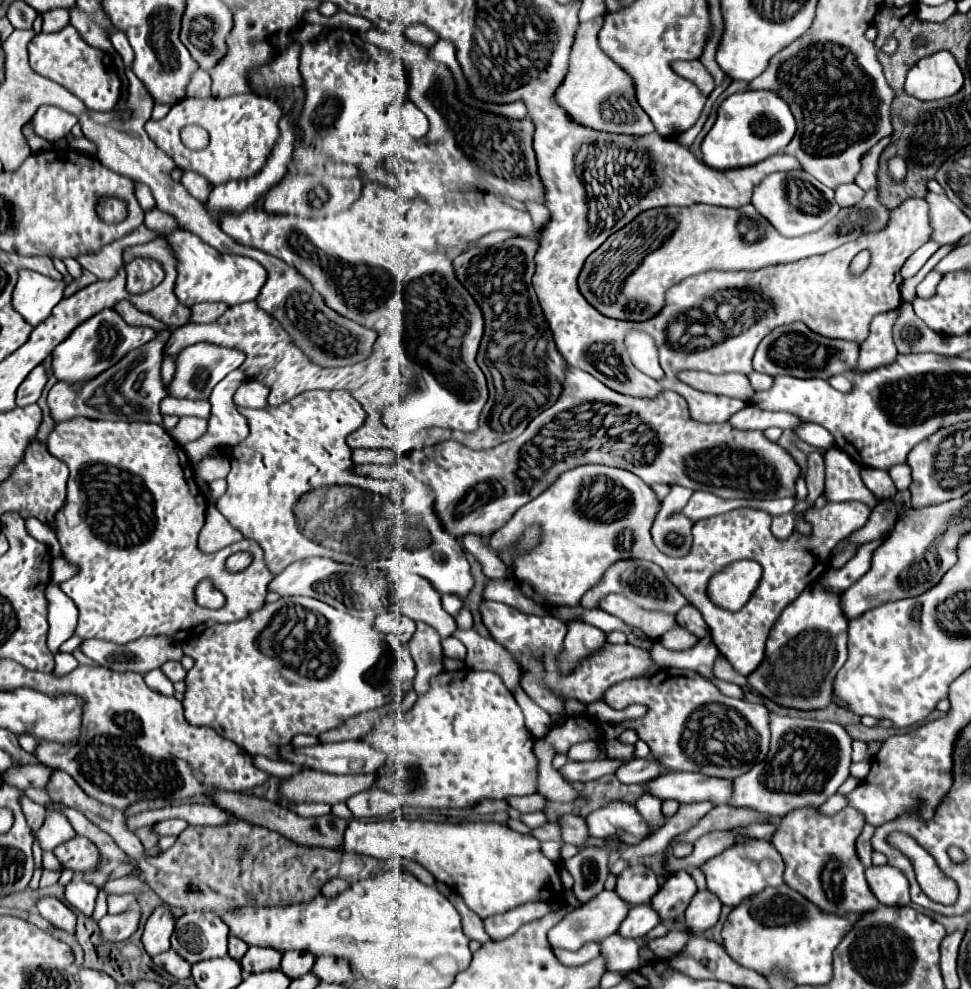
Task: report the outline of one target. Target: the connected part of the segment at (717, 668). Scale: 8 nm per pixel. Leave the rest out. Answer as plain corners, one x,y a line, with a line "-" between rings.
719,655
719,657
715,659
715,663
713,663
713,675
715,675
717,679
721,679
721,681
735,683
735,685
739,685
739,687
743,687
743,689
747,687
747,677
739,675
737,671
733,671
731,663
729,663
723,655

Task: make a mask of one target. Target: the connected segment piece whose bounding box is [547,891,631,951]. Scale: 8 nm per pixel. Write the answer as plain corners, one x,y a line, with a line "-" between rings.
601,891
597,897
593,897
591,901
587,901
583,907
571,911
569,915
565,915
565,919
561,919
549,933
549,943
551,947
561,947
567,951
577,951
579,947
583,947
589,941
603,941
609,935
613,935
617,931
617,927
623,923
625,915
629,913
631,905
623,903
621,897
615,891

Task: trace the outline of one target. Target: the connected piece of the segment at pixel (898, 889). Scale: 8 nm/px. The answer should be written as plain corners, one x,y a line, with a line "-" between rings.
869,867
865,871
865,877
869,881
869,887
873,895
879,899
883,905
907,905
909,903
909,881
907,877
891,867

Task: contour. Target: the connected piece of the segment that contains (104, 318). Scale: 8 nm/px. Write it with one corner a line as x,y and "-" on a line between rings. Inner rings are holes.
103,309
101,313
93,315
91,319
87,319
79,327
75,327
73,333
63,343
59,343
55,347
55,351
51,355
53,357
53,373
59,381
67,381
67,383
93,379
95,375
105,371
105,367
111,367
125,353
141,347
141,343
147,343
153,337
155,337
153,329
131,327
121,319
121,315
117,311
105,311

